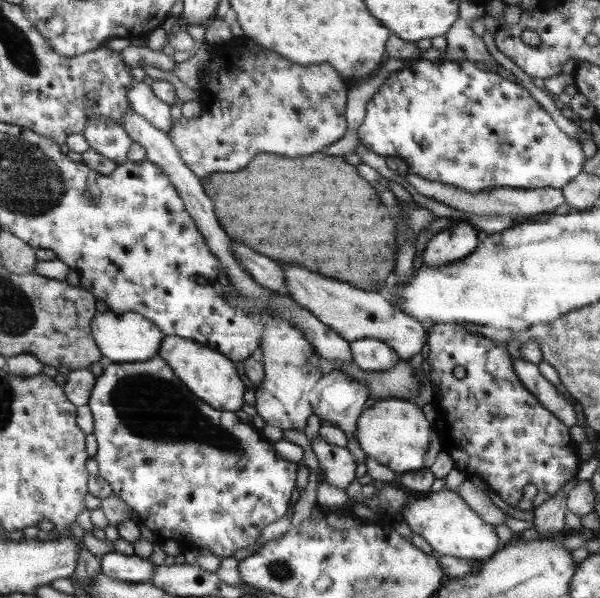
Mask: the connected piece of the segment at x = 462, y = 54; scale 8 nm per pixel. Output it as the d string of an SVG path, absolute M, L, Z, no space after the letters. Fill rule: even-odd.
M463 19L455 21L449 32L444 34L447 55L441 62L466 60L480 62L488 68L501 67L486 51L485 44L480 36L475 35Z

